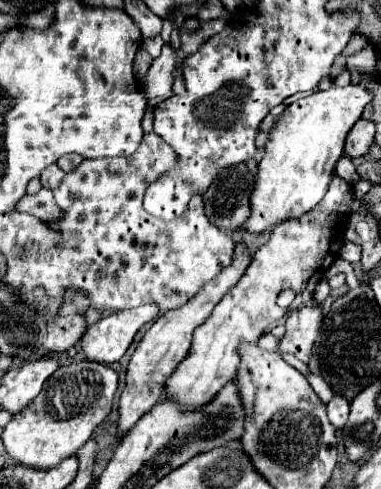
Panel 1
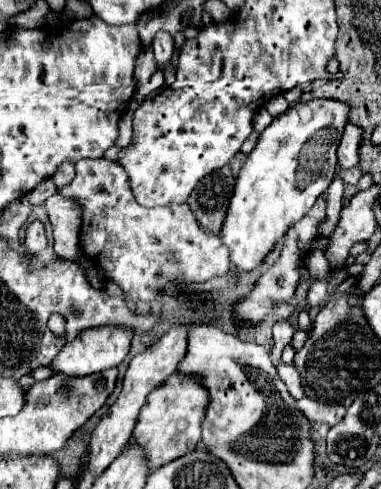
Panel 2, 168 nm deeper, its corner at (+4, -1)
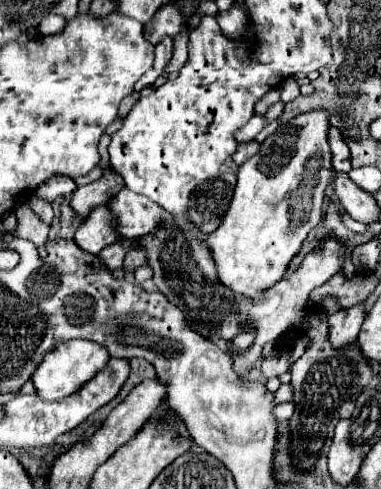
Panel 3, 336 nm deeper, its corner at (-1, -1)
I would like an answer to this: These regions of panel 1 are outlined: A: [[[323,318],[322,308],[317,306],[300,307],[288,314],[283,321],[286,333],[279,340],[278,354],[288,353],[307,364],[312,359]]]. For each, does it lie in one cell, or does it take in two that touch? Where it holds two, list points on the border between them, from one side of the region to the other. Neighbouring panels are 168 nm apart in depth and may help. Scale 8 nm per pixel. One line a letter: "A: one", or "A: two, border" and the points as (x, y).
A: one

